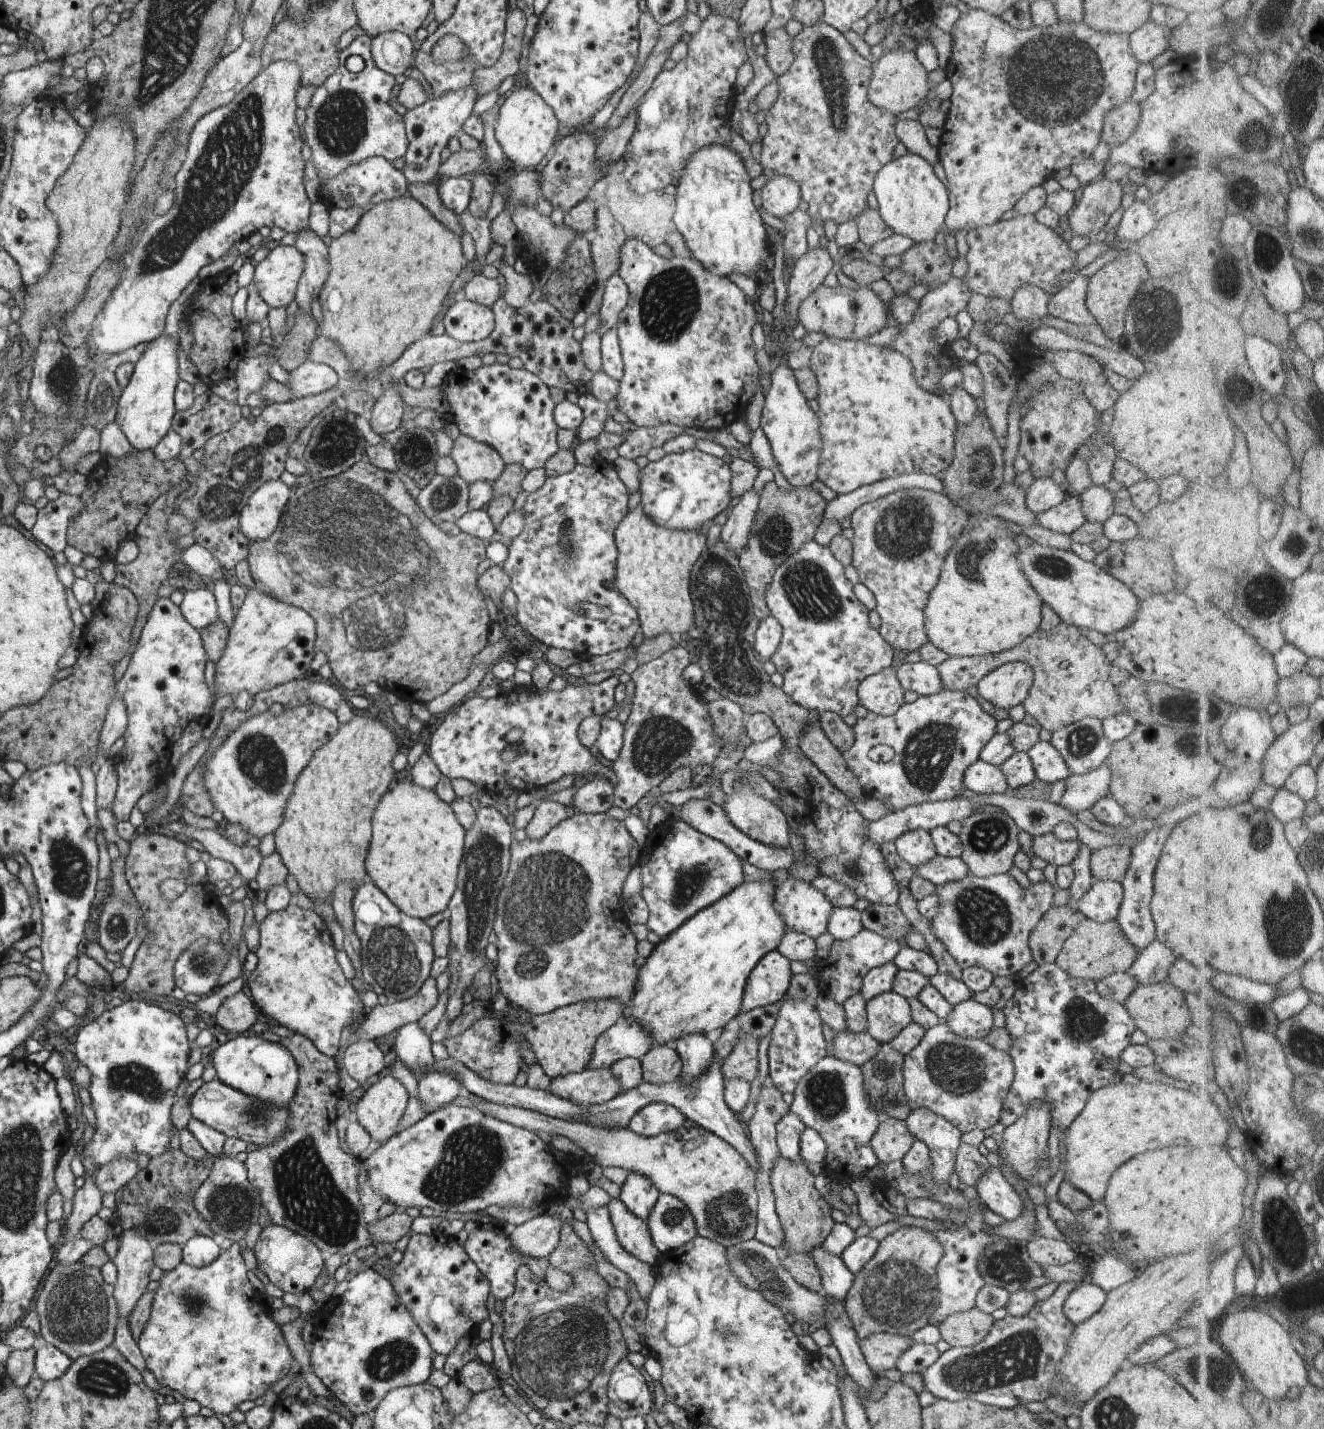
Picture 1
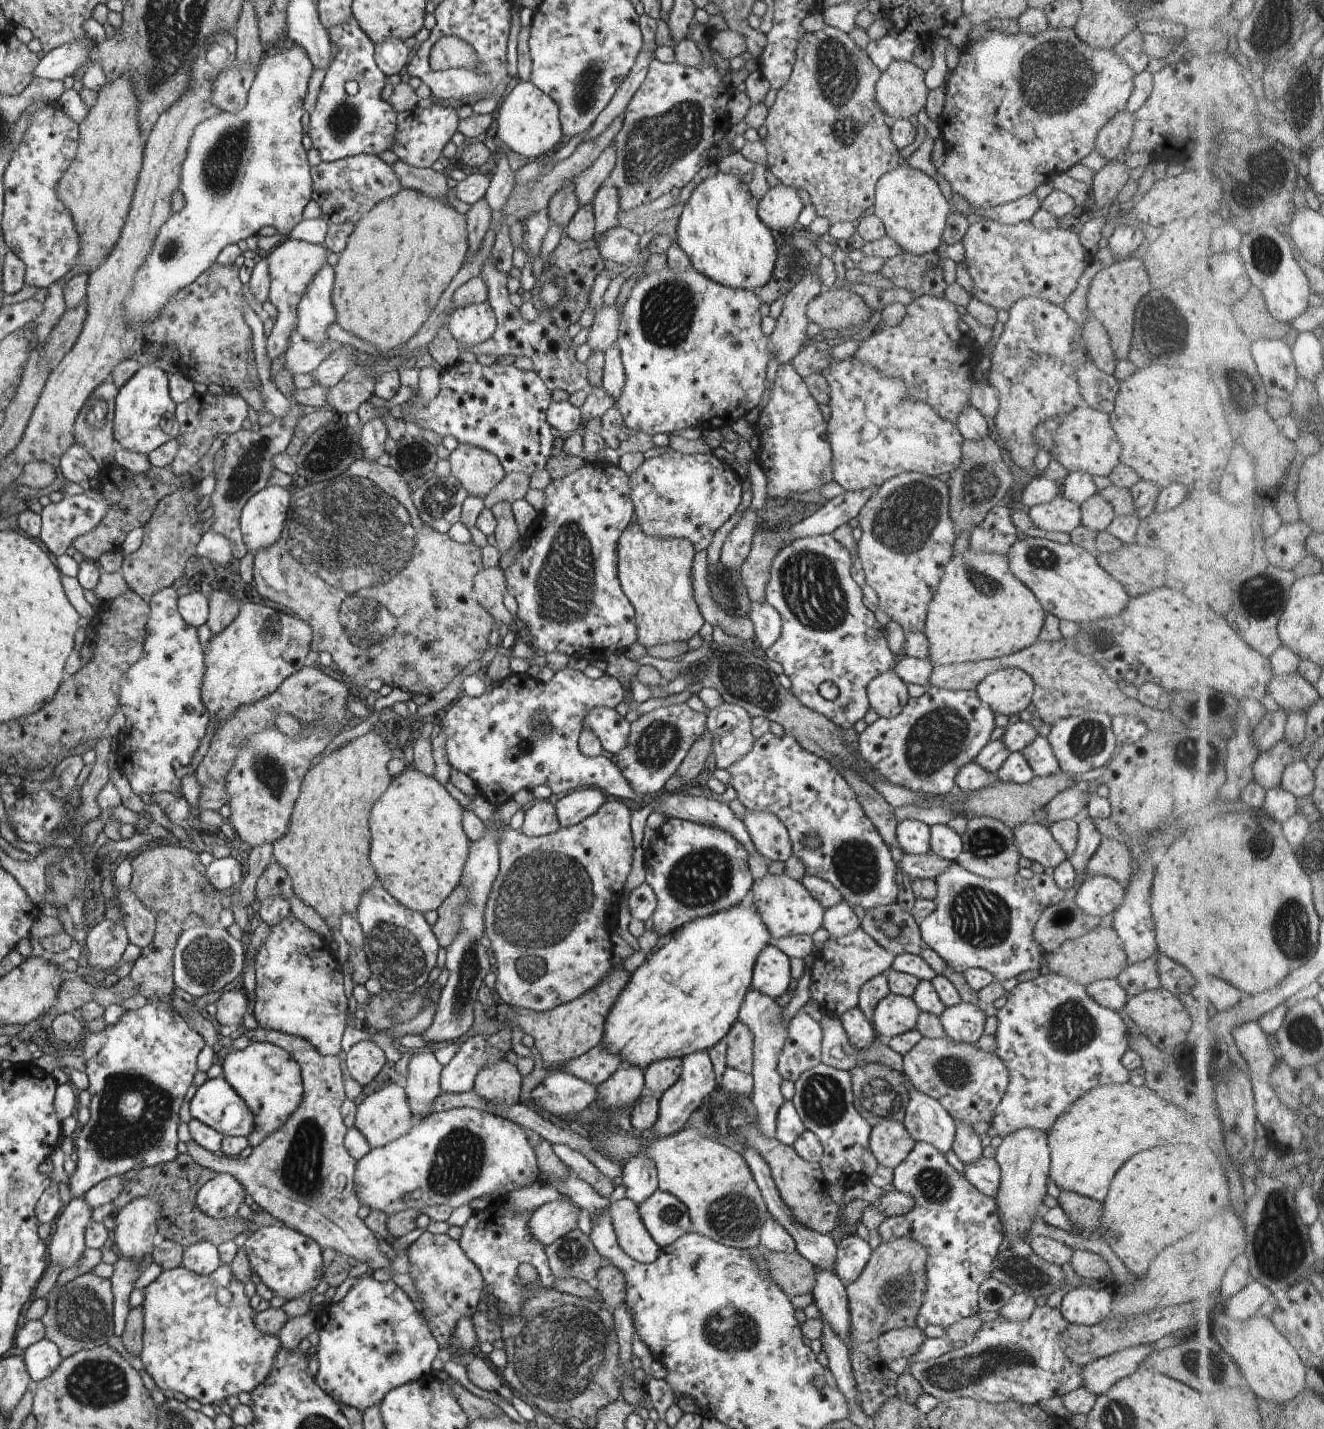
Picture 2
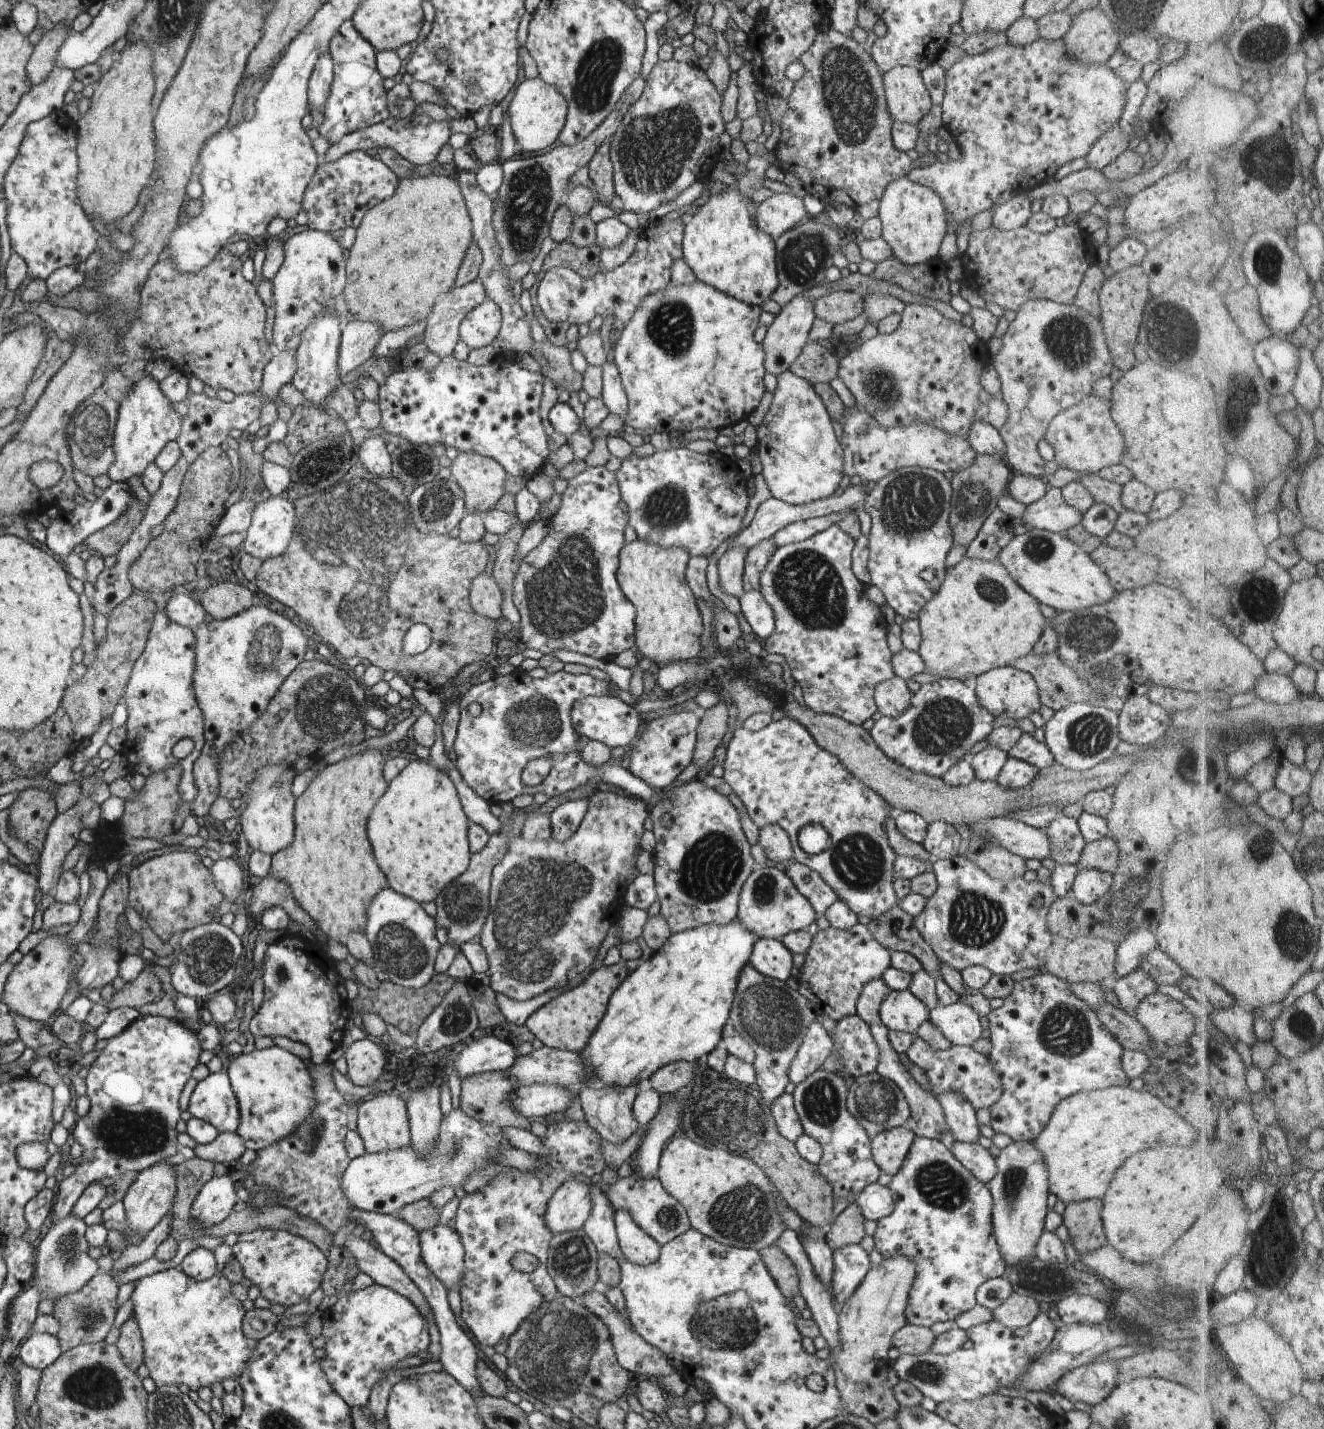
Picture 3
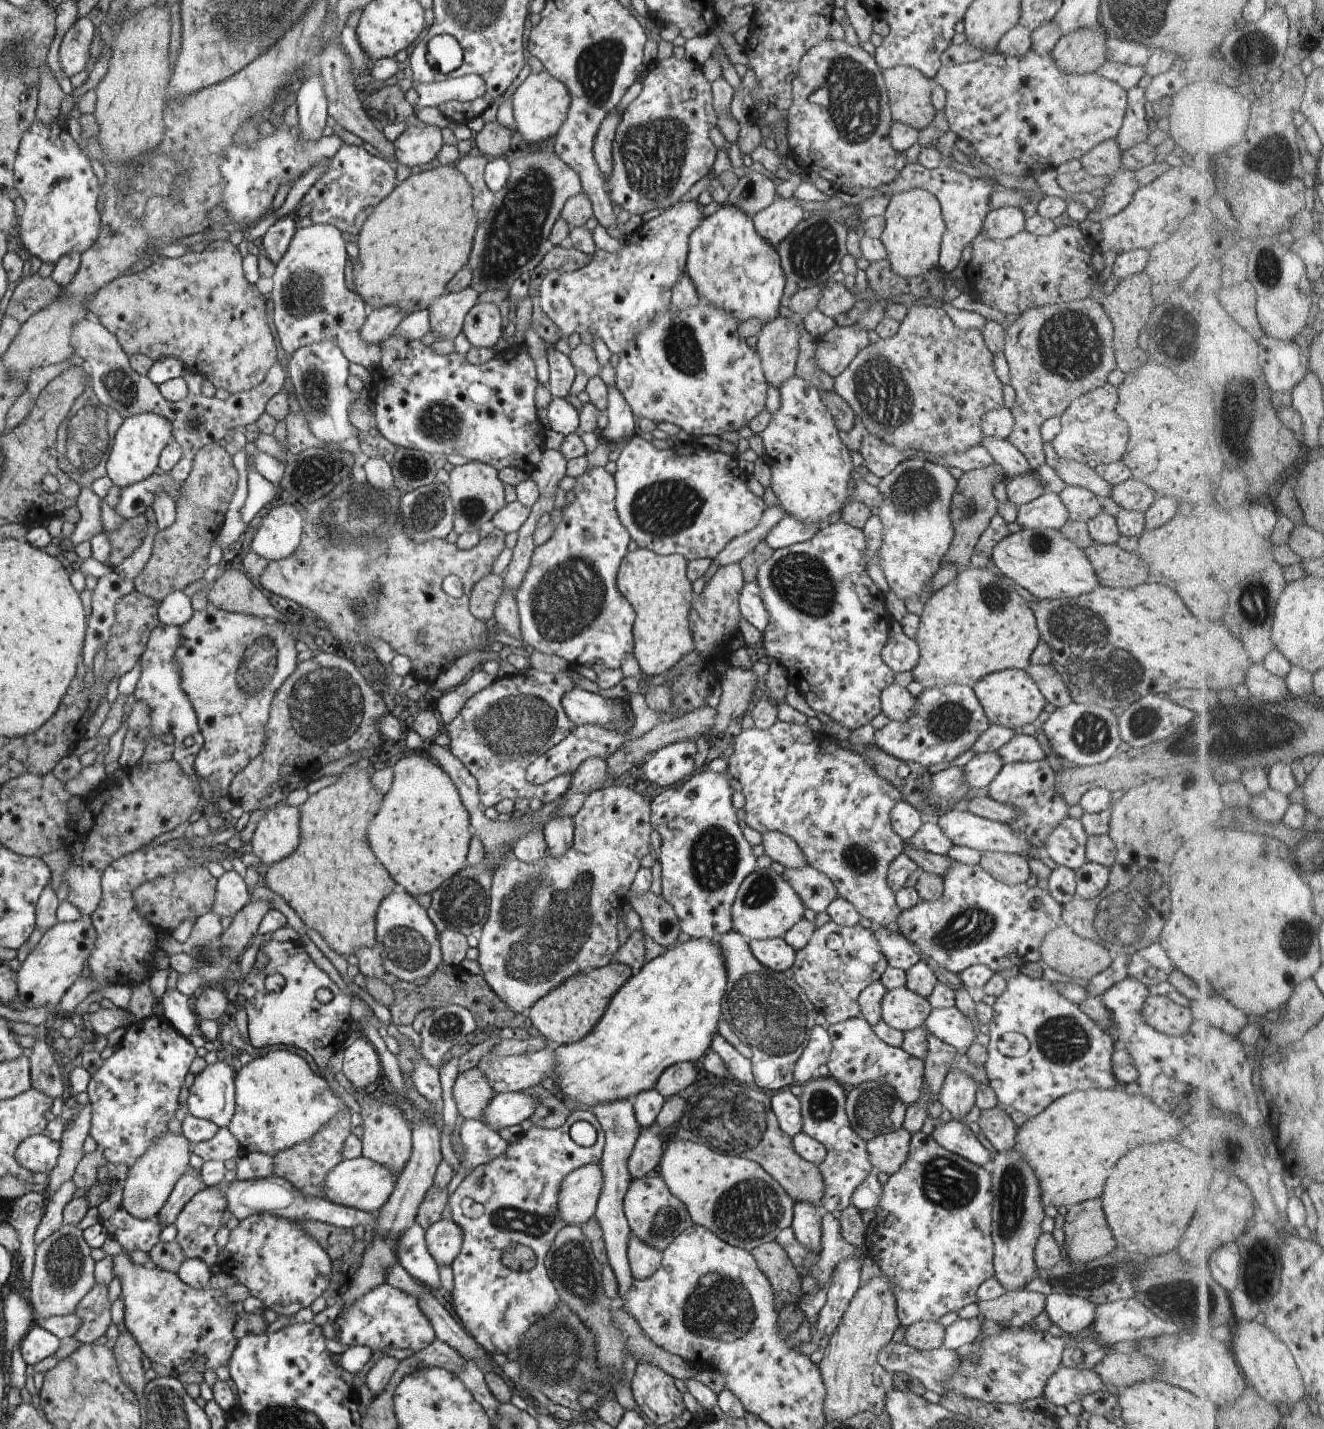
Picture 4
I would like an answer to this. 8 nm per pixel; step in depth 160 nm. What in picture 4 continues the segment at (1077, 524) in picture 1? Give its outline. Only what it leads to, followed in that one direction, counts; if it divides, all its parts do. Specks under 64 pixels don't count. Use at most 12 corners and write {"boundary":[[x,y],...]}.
{"boundary":[[1043,493],[1017,508],[1024,529],[1061,530],[1069,513],[1060,496]]}

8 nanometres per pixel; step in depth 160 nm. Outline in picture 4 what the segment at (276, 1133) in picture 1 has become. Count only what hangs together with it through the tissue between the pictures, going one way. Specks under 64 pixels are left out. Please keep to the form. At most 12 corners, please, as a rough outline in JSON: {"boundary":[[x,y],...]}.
{"boundary":[[221,1056],[196,1075],[191,1116],[228,1127],[235,1065]]}

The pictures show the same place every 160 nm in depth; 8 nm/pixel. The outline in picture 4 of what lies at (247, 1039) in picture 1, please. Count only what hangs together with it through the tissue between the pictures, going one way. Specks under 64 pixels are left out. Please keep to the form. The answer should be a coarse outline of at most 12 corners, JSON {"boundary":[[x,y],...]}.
{"boundary":[[288,1050],[237,1065],[226,1128],[274,1156],[348,1108]]}

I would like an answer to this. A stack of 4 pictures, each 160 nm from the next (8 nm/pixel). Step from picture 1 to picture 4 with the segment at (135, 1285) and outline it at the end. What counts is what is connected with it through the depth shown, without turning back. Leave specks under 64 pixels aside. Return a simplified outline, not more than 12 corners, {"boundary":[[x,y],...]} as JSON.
{"boundary":[[166,1132],[128,1170],[124,1211],[162,1212],[193,1145]]}

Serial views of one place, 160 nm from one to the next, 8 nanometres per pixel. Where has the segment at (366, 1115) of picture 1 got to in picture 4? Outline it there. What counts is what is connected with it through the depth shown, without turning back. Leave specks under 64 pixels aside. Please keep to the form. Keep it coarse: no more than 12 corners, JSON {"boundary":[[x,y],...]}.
{"boundary":[[358,1102],[361,1156],[399,1176],[412,1153],[400,1105]]}

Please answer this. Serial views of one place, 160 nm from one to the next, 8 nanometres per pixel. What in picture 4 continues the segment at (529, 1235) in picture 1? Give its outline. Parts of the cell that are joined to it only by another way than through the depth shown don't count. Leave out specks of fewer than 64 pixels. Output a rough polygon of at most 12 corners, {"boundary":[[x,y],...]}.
{"boundary":[[599,1164],[563,1181],[557,1208],[565,1225],[595,1216],[602,1184]]}

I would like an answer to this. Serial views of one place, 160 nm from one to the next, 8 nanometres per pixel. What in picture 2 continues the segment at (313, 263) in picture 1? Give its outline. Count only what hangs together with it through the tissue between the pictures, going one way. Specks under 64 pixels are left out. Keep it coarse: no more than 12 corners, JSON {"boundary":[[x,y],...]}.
{"boundary":[[326,264],[301,301],[297,331],[328,342],[336,322],[335,269]]}

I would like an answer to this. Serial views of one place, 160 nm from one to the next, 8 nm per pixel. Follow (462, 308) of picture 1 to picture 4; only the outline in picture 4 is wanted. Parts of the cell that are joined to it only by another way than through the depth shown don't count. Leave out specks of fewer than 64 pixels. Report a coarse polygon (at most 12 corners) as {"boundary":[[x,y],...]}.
{"boundary":[[477,303],[462,333],[474,348],[502,336],[498,304]]}

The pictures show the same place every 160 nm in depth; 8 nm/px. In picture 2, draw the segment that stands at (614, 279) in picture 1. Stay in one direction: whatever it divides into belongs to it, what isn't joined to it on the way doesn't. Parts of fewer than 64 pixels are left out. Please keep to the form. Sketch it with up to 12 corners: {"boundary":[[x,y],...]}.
{"boundary":[[603,306],[588,328],[587,344],[605,353],[618,338],[621,314]]}

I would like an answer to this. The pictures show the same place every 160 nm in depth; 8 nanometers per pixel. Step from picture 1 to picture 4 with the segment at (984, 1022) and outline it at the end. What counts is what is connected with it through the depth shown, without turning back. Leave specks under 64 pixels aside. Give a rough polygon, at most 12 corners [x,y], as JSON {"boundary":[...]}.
{"boundary":[[957,1007],[932,1008],[928,1033],[966,1052],[974,1024]]}

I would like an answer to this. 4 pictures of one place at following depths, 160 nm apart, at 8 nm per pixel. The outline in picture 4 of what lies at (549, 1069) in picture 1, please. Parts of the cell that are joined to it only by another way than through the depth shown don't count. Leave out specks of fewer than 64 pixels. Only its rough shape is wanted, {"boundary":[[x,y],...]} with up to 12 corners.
{"boundary":[[577,973],[528,1009],[555,1046],[581,1040],[632,975]]}

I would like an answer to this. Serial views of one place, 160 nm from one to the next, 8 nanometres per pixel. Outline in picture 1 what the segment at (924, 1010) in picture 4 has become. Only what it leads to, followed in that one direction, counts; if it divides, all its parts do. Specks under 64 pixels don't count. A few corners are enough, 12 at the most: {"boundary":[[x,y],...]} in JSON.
{"boundary":[[894,990],[871,998],[866,1032],[889,1043],[912,1022]]}

